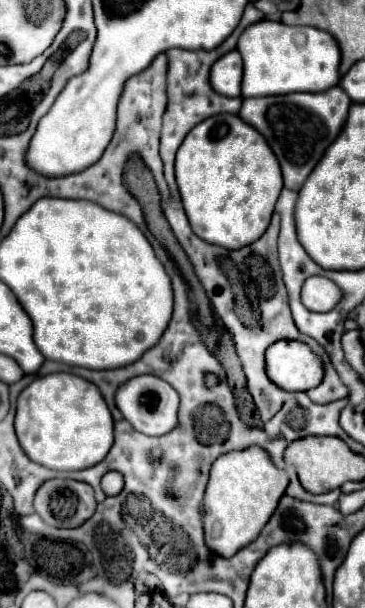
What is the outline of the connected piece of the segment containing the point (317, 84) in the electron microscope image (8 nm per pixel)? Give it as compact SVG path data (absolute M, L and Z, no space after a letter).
M260 20L240 34L236 50L244 60L242 98L286 92L322 92L340 80L340 52L336 40L328 32L312 26L286 26L282 22Z

